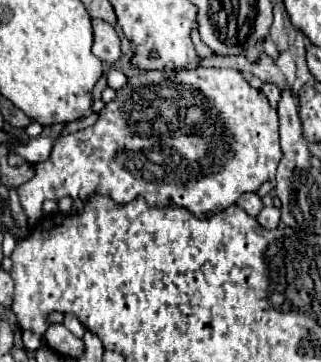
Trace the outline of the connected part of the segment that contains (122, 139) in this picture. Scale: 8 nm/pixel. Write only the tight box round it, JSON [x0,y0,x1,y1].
[17,67,281,225]

